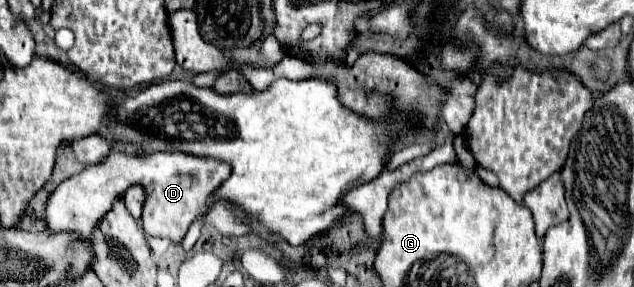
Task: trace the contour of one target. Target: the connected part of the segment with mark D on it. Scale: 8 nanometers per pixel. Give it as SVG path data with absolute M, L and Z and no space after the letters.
M157 152L155 156L127 156L127 154L109 154L99 164L85 166L83 172L71 176L69 180L61 182L51 196L45 202L45 232L57 234L57 232L75 232L81 238L89 238L99 220L111 209L113 200L122 197L129 186L141 184L145 190L151 190L151 198L147 198L147 204L143 206L141 224L147 234L147 238L169 238L175 242L181 242L187 234L191 222L199 218L211 204L207 204L207 196L219 188L223 180L231 174L231 168L223 164L221 160L203 160L197 156L185 156L185 154L167 154Z

